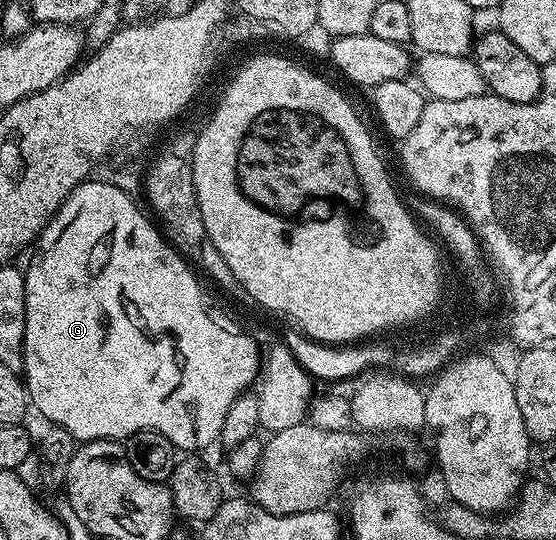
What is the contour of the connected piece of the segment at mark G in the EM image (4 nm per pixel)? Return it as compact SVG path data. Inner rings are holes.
M92 178L77 186L65 197L65 201L57 209L57 213L45 225L39 234L35 256L31 264L25 267L25 341L23 342L22 378L27 384L27 398L30 406L35 407L47 418L48 424L69 429L76 441L93 439L126 440L128 435L138 431L156 431L161 433L183 453L191 453L195 446L207 447L218 440L225 413L229 413L229 405L238 395L244 394L251 382L254 384L261 375L261 347L251 347L251 343L239 339L231 339L231 335L223 335L219 327L211 324L208 315L199 311L199 288L191 283L197 275L187 268L188 260L184 258L167 241L158 226L155 227L143 216L136 200L126 195L111 181L102 183ZM179 299L183 299L183 323L179 323ZM179 343L183 343L183 359L179 359Z

